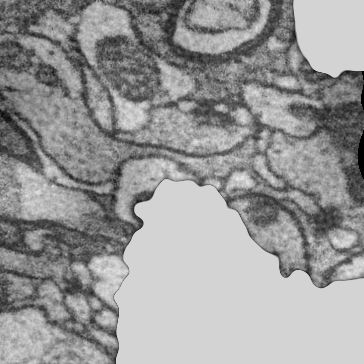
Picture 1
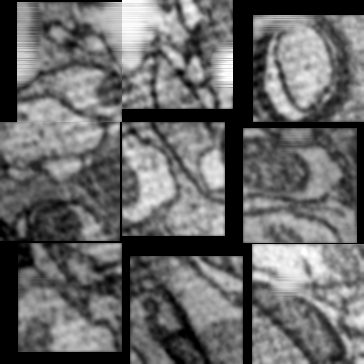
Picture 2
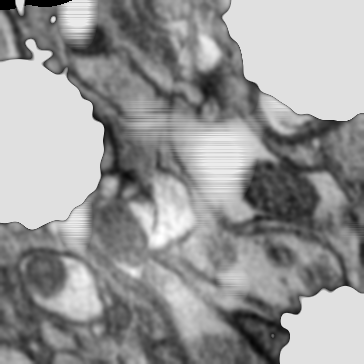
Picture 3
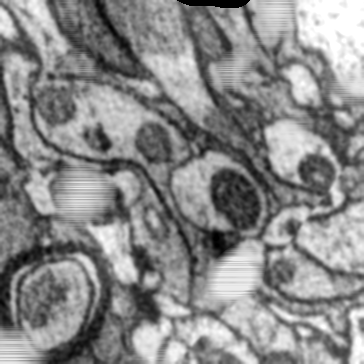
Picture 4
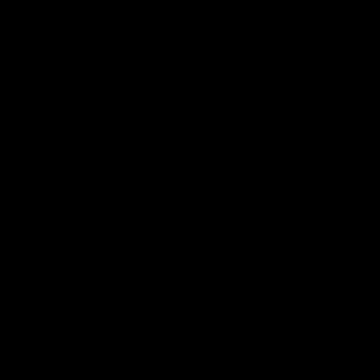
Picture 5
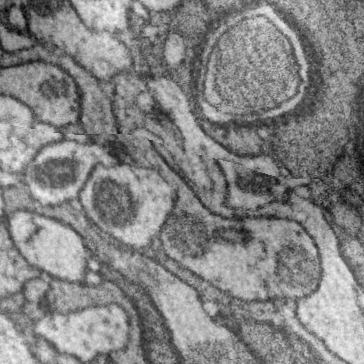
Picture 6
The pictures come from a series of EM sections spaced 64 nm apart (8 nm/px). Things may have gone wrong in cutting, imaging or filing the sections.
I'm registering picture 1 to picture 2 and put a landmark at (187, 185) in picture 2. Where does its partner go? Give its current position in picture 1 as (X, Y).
(128, 146)

